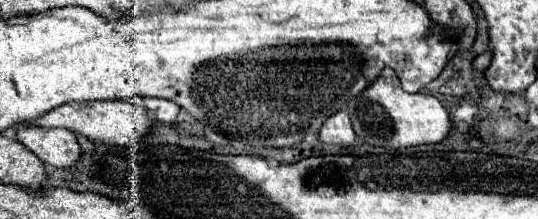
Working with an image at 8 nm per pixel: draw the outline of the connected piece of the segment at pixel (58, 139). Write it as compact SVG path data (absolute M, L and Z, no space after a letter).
M21 126L19 142L37 154L45 164L53 168L71 168L81 158L81 146L77 136L65 128L35 128Z

